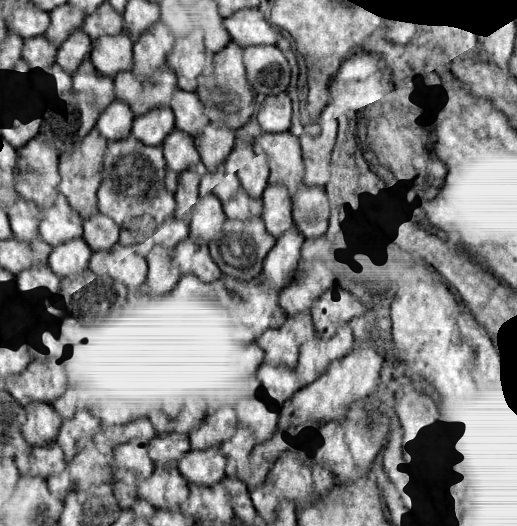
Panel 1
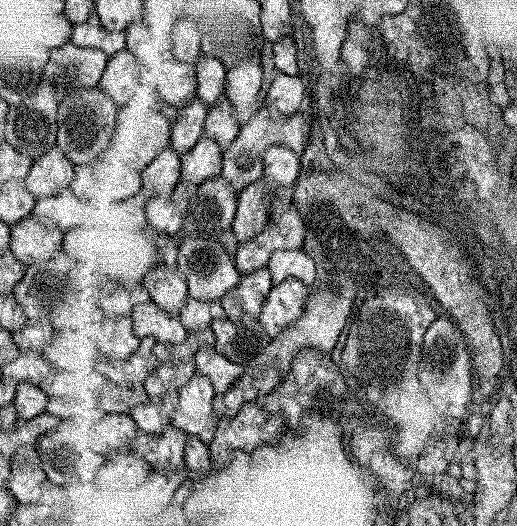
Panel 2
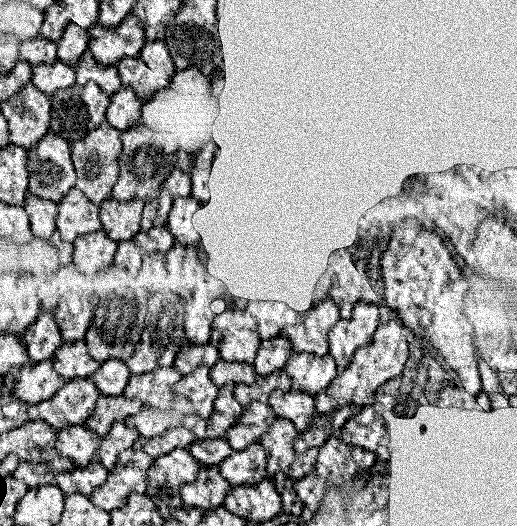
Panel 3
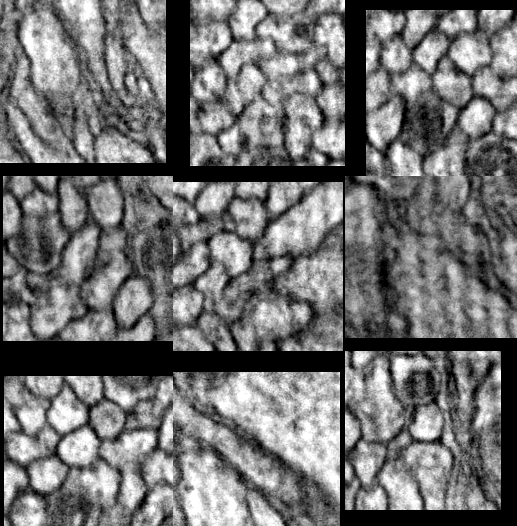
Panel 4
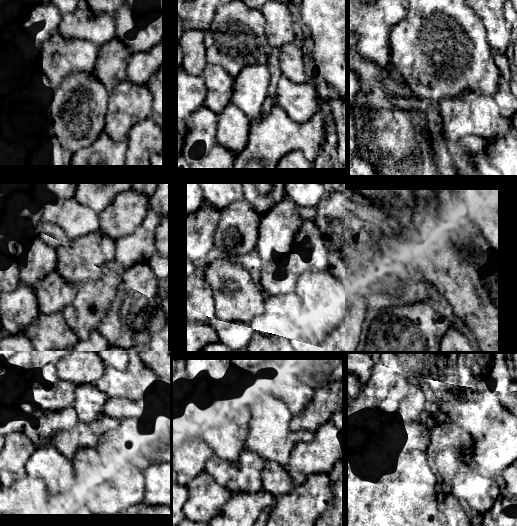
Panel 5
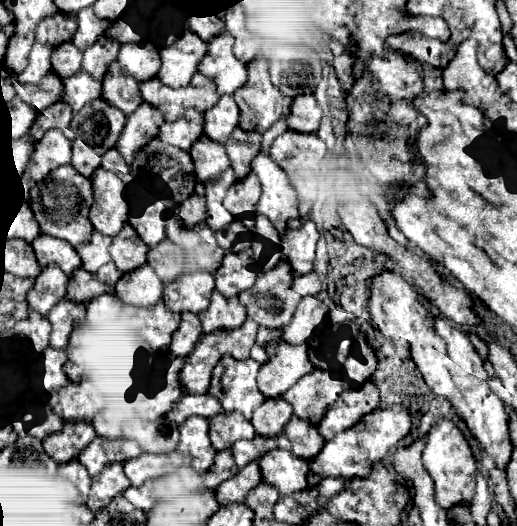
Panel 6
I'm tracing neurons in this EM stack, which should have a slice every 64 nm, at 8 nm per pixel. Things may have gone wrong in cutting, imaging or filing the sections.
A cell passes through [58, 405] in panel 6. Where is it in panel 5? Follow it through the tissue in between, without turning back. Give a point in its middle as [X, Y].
[50, 332]

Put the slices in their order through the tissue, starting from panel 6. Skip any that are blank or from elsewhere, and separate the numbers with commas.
6, 4, 1, 3, 2, 5

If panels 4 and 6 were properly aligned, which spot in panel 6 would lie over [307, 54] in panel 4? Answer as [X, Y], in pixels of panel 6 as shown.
[171, 454]

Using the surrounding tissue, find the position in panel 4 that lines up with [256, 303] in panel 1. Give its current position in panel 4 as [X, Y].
[57, 295]

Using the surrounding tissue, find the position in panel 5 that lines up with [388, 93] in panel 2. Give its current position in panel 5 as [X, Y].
[395, 101]

